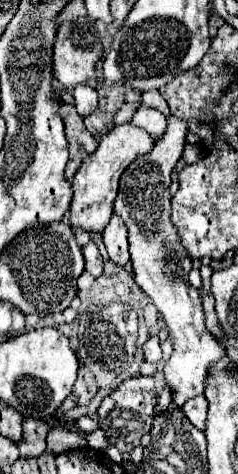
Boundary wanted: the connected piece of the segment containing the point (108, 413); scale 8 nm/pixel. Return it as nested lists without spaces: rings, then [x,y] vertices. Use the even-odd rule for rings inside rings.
[[[133,376],[119,384],[115,392],[111,392],[99,406],[99,428],[105,432],[107,438],[117,440],[133,440],[135,434],[141,430],[151,428],[153,424],[153,408],[157,406],[157,394],[155,394],[155,382],[153,376]],[[133,436],[133,438],[131,438]]]

